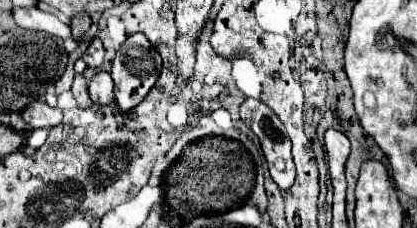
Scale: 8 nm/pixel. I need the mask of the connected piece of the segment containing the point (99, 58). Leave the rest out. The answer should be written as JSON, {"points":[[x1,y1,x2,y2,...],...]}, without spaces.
{"points":[[98,37,92,39,92,43,86,49,82,59,88,63,88,67,100,67,102,65,102,61,104,61,104,47,102,47,102,41]]}

